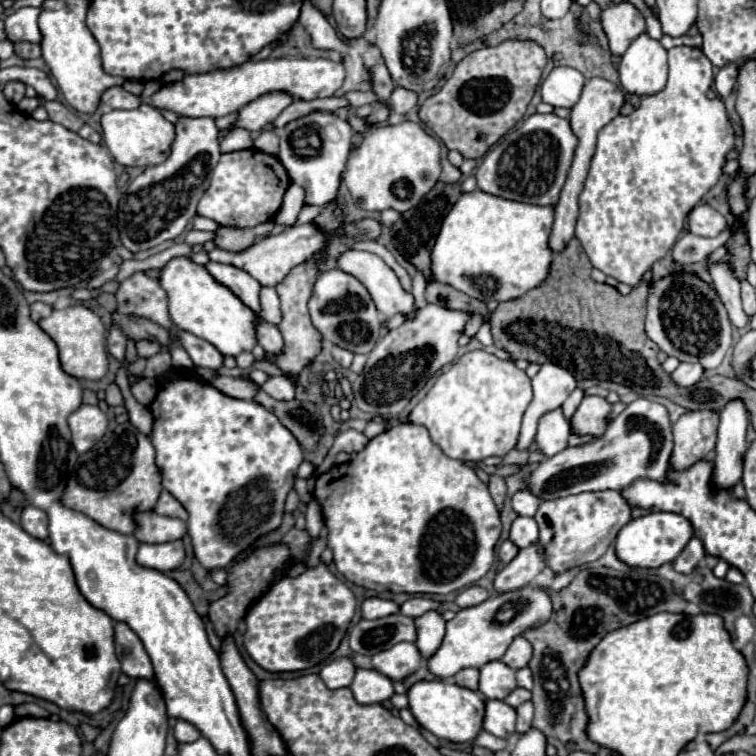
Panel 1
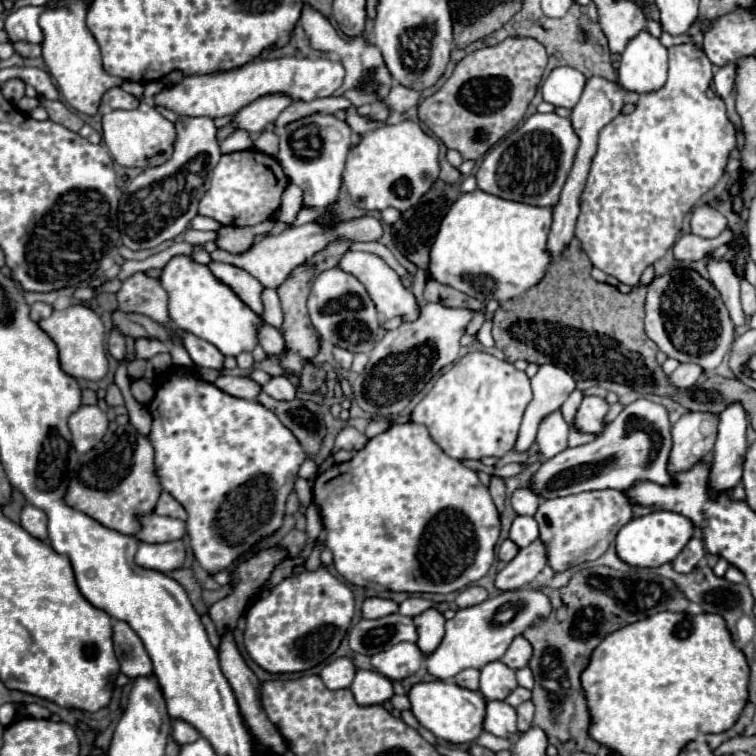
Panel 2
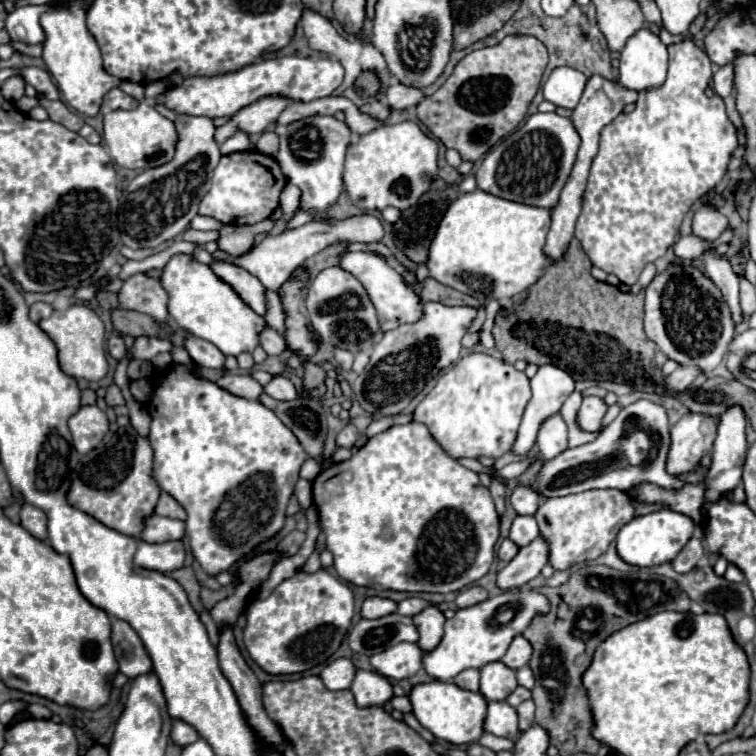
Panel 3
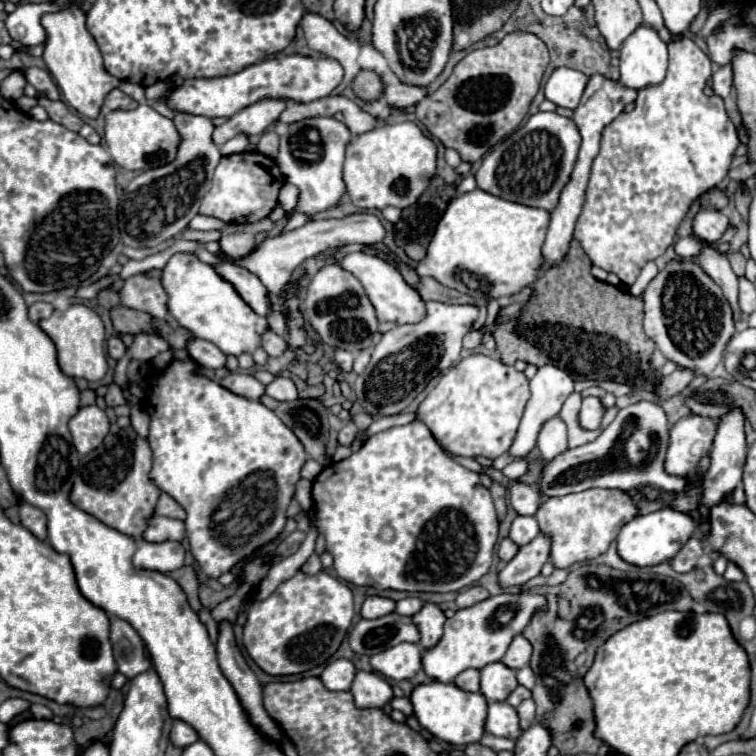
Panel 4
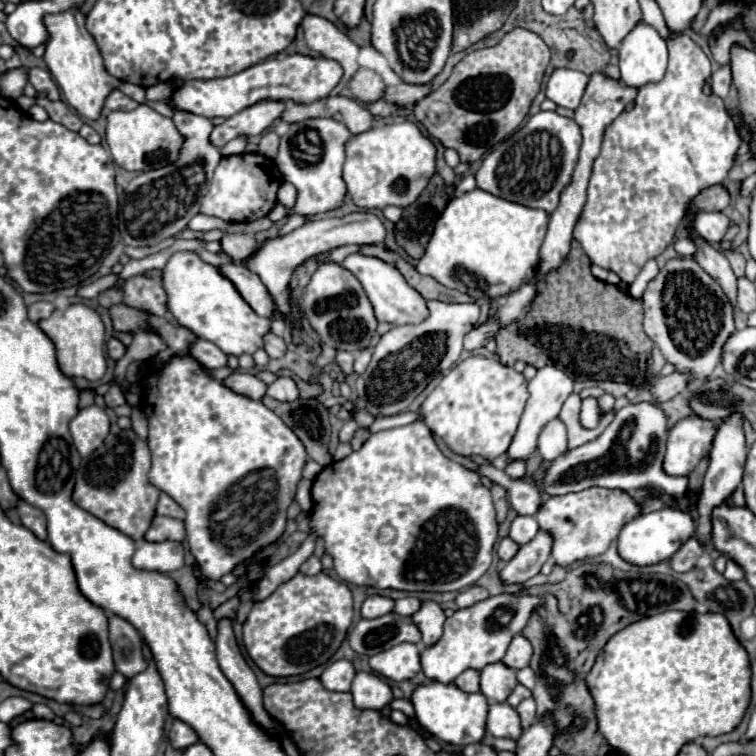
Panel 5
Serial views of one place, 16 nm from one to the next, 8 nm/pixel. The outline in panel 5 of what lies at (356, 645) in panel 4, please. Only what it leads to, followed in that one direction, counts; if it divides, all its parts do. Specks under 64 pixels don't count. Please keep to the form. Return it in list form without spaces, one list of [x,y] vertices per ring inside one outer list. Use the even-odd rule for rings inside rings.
[[[396,612],[372,618],[372,620],[360,620],[352,634],[348,636],[350,648],[358,654],[374,656],[382,650],[388,650],[402,642],[420,644],[422,636],[416,624],[408,616],[400,616]]]

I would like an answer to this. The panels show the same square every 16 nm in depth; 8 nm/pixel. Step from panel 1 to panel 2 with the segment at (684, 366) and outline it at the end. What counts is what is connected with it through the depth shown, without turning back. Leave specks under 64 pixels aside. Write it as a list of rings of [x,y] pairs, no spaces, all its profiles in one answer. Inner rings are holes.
[[[680,364],[670,376],[668,376],[668,382],[672,388],[690,388],[698,378],[702,376],[702,368],[696,366],[696,364]]]

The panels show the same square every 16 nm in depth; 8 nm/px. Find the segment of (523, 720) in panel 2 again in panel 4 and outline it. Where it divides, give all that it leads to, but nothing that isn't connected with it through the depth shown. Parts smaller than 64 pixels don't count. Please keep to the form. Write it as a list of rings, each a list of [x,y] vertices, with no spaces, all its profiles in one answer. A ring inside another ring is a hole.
[[[532,698],[522,700],[520,706],[516,708],[516,712],[518,712],[518,716],[520,716],[520,726],[522,726],[522,730],[526,730],[528,726],[534,724],[534,720],[536,720],[536,714],[534,714],[534,712],[536,712],[536,704],[534,704]]]

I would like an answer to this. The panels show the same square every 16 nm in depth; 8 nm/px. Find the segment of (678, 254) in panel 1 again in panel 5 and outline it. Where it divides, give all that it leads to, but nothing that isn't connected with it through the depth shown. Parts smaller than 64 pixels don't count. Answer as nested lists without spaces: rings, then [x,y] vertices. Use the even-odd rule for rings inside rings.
[[[682,236],[682,238],[678,238],[678,240],[674,242],[674,250],[676,250],[680,256],[694,256],[696,246],[694,246],[694,242],[692,242],[690,238]]]

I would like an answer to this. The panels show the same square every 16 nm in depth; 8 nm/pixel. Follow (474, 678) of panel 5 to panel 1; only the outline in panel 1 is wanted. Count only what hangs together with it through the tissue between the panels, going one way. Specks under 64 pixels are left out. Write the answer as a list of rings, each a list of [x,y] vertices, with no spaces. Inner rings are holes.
[[[466,668],[466,670],[460,670],[456,676],[454,676],[454,682],[462,688],[468,688],[468,690],[478,690],[478,670],[476,668]]]

